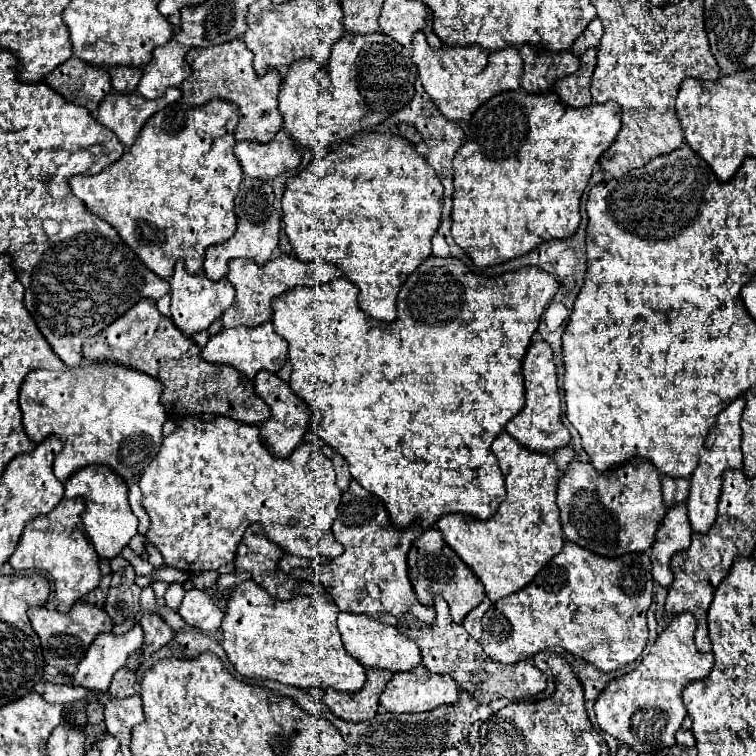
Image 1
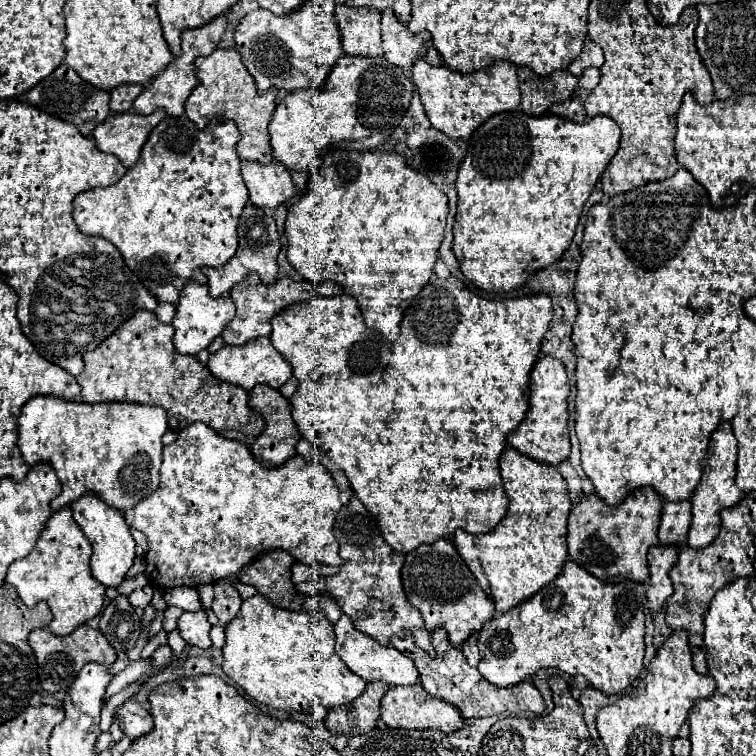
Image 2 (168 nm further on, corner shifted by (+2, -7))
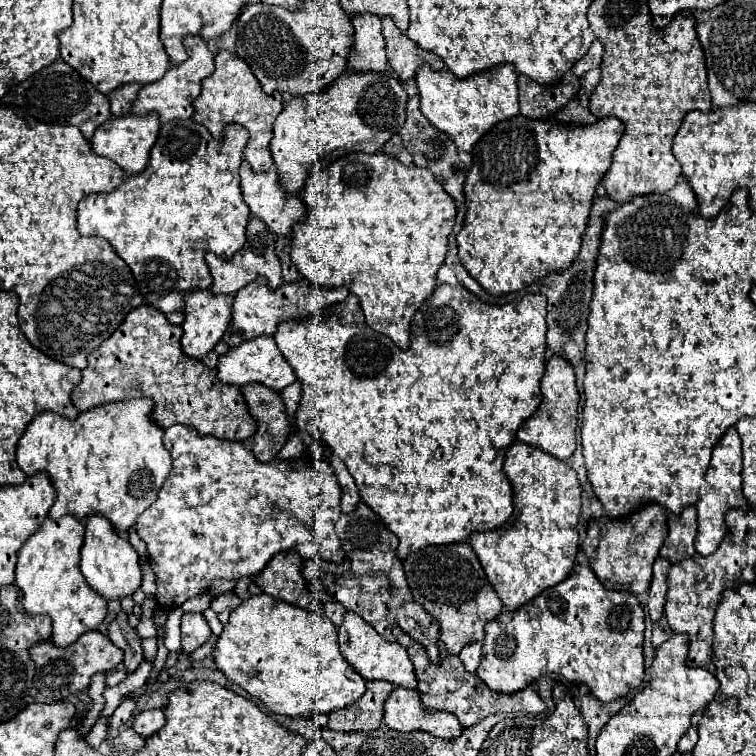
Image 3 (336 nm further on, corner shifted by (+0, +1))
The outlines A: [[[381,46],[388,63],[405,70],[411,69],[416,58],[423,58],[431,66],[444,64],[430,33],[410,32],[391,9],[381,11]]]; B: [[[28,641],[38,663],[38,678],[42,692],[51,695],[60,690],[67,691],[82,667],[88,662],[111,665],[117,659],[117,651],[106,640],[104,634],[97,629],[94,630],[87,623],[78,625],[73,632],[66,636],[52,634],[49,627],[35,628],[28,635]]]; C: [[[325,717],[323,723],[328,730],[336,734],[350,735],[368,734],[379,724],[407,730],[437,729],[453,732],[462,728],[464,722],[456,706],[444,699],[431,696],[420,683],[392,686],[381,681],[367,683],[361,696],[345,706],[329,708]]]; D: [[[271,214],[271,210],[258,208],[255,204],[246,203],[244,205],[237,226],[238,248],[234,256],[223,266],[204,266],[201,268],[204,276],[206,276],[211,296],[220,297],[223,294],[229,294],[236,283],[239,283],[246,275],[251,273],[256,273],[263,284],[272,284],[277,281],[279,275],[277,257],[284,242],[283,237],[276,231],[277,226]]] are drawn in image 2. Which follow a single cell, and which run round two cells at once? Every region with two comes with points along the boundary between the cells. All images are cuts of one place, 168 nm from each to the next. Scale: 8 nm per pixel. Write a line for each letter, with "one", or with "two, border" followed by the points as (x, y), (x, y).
A: one
B: one
C: two, border (389, 685), (379, 702), (380, 723)
D: one

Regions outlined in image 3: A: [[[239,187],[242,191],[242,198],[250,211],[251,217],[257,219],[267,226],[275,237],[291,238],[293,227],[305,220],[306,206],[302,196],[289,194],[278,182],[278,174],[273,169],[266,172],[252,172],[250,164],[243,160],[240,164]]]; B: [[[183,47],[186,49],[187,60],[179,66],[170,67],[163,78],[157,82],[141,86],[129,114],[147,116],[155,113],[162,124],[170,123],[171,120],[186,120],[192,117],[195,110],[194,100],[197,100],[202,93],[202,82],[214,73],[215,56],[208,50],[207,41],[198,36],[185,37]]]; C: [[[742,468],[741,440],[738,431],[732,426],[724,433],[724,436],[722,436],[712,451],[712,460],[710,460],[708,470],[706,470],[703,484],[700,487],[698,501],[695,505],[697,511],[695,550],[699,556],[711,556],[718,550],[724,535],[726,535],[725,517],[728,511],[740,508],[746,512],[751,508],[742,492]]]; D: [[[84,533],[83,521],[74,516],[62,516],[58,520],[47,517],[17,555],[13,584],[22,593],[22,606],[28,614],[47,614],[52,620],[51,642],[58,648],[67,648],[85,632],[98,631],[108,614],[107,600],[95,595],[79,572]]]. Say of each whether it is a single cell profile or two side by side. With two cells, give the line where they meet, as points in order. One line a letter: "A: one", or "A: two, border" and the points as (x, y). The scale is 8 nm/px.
A: one
B: one
C: one
D: one

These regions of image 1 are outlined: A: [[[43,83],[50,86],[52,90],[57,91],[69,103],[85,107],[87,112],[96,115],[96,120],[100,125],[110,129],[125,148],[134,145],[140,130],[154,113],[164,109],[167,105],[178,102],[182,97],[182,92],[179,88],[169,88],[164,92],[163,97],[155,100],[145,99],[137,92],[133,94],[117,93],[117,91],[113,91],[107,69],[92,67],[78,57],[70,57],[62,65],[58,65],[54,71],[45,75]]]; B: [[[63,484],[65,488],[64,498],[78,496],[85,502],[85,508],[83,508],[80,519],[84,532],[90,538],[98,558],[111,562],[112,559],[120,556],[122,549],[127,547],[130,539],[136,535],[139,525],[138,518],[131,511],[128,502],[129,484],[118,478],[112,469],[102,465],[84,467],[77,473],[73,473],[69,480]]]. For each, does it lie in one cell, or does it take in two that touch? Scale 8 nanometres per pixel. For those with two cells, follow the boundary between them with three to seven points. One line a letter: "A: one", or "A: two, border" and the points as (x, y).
A: two, border (112, 89), (99, 103), (96, 114)
B: one

